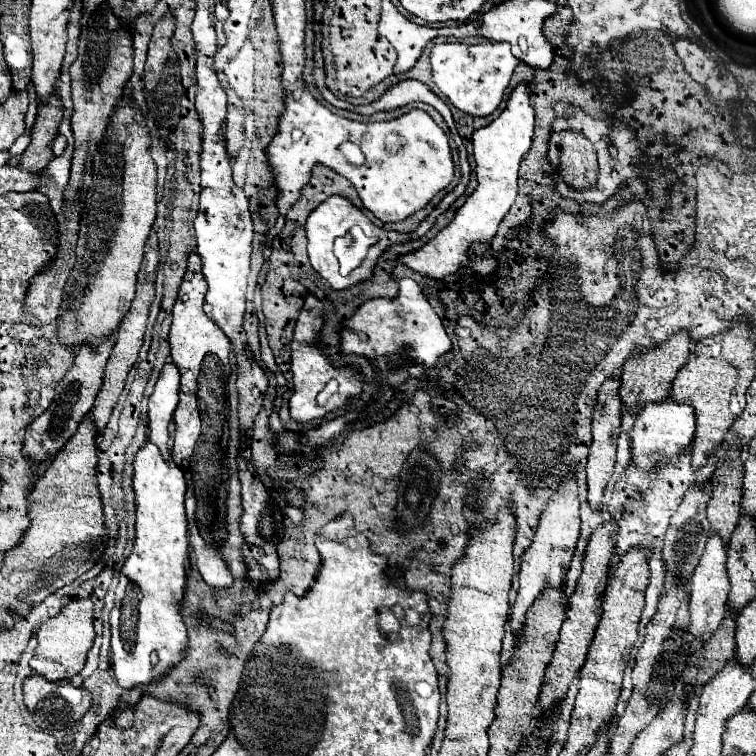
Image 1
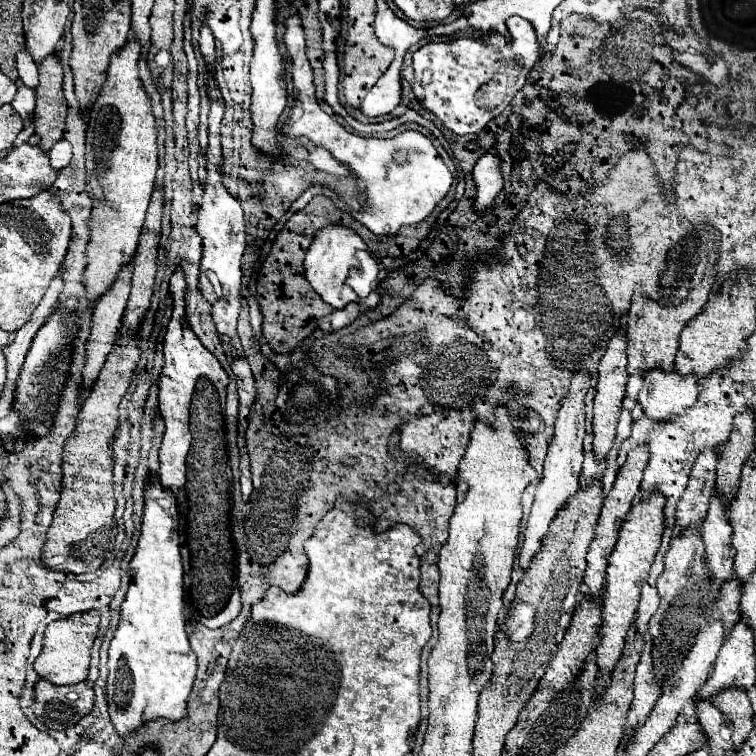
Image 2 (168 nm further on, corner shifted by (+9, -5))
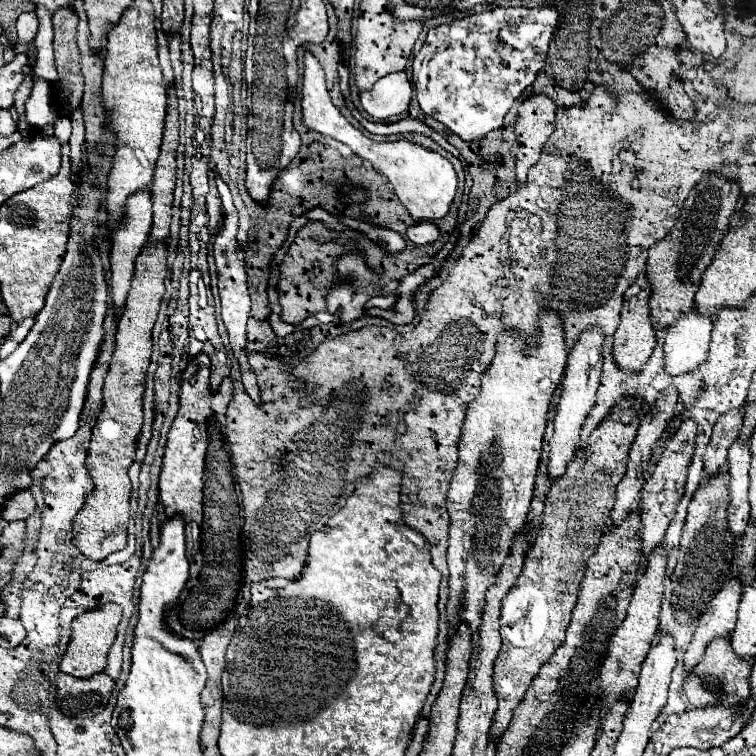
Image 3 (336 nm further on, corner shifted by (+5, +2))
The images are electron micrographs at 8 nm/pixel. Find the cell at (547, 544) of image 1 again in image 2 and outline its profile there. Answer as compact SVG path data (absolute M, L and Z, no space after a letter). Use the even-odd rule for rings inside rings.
M580 369L572 375L570 379L570 389L566 393L566 399L562 399L562 407L558 411L556 417L556 425L554 425L554 437L550 441L548 447L548 455L544 459L544 473L540 479L540 485L536 489L536 497L534 497L534 505L528 517L528 525L524 531L524 543L520 549L520 565L526 569L530 559L538 553L538 549L542 547L542 537L548 531L550 521L554 519L554 515L558 513L558 509L562 509L562 505L566 505L568 497L572 497L578 487L580 487L580 471L582 471L582 441L586 435L586 409L584 409L584 399L586 393L590 389L590 373L586 369Z

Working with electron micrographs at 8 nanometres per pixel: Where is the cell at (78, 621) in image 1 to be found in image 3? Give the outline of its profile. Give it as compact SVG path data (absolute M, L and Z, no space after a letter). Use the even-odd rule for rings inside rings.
M106 604L106 608L94 608L76 616L70 624L70 642L60 660L60 672L76 678L90 678L92 674L102 672L106 666L106 652L116 638L116 626L120 622L120 616L122 608L118 604Z

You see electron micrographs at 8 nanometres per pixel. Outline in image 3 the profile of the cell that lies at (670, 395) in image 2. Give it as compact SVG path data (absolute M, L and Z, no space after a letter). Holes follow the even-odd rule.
M692 308L672 328L664 340L664 372L670 378L690 374L708 358L712 320L696 316Z

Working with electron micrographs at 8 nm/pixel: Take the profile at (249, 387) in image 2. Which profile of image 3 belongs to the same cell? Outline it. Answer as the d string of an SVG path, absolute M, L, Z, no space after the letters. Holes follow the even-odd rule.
M216 184L218 192L220 192L220 200L222 200L222 210L224 210L224 218L222 218L222 228L218 230L216 238L214 238L214 258L216 258L216 268L218 268L218 290L220 290L220 300L222 300L222 320L226 324L226 330L230 334L230 346L232 352L240 364L242 370L242 384L248 392L248 396L252 398L254 404L260 404L260 392L256 386L256 376L248 364L248 352L246 352L246 318L250 312L250 294L248 294L248 286L246 286L246 264L244 264L244 250L238 244L238 210L232 202L232 194L228 184Z

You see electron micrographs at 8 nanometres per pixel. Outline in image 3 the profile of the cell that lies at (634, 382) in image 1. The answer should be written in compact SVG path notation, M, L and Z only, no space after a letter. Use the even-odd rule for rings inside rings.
M716 174L704 176L698 186L690 192L670 234L660 240L654 248L648 250L646 260L646 278L650 278L650 322L656 330L672 326L684 312L690 312L694 306L694 294L700 288L704 270L714 260L722 238L730 228L730 220L738 208L740 188L730 184Z

